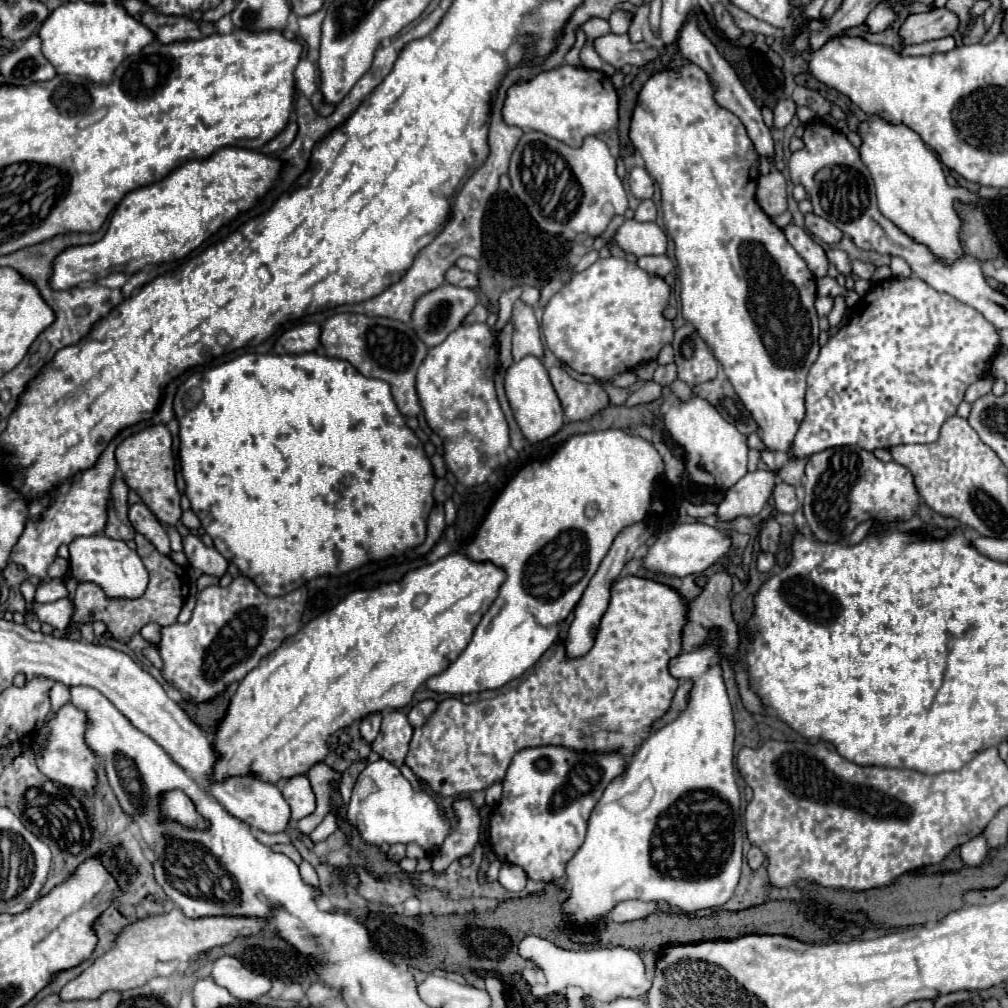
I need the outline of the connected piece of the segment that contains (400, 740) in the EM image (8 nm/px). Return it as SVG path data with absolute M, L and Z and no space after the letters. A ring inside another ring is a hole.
M389 710L383 714L381 732L373 742L373 752L381 758L391 758L393 764L403 766L403 760L409 752L409 742L413 736L413 728L401 710Z

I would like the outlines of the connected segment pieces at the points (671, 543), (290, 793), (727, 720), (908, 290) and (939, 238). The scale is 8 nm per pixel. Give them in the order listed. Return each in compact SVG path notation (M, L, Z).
M703 522L691 524L677 524L667 534L661 534L655 544L645 554L645 568L653 572L663 572L669 576L689 576L689 574L703 574L707 568L715 566L721 558L725 558L731 550L731 536L715 526Z
M295 776L295 778L287 780L287 784L283 788L283 798L291 806L291 820L293 822L309 816L317 806L315 792L313 792L307 776Z
M703 646L697 652L683 652L673 658L669 668L675 678L695 682L689 706L677 720L653 732L637 748L625 772L605 788L601 800L593 808L585 842L567 862L565 878L571 892L559 908L563 918L561 928L571 926L579 932L601 932L609 912L627 898L667 902L685 913L694 913L701 908L725 904L739 882L743 834L735 777L735 726L721 678L719 656L715 646Z
M887 278L879 284L875 284L851 310L849 322L845 326L839 328L839 332L835 336L829 338L829 342L821 348L819 358L815 360L815 364L809 368L809 376L807 376L807 394L805 394L805 408L807 414L799 426L799 432L795 436L793 448L789 454L803 458L803 456L811 456L815 452L827 450L827 448L835 448L835 446L847 446L847 444L855 444L861 446L865 450L877 450L877 448L891 448L897 444L909 444L909 442L919 442L919 444L927 444L927 442L935 442L939 436L939 428L943 426L943 422L955 414L957 404L963 400L963 394L967 390L969 384L977 382L979 378L983 378L989 368L991 368L991 360L995 356L995 352L999 350L999 336L995 332L995 326L989 324L975 308L969 308L967 304L961 304L957 298L945 294L945 292L937 292L933 288L929 288L923 280L919 278Z
M871 116L867 122L863 122L859 130L863 138L863 144L859 148L861 160L875 182L881 214L909 238L927 246L941 264L951 266L961 260L961 218L953 208L953 200L959 196L959 190L947 184L943 168L935 154L921 142L921 138L913 130L905 126L891 126L877 116Z

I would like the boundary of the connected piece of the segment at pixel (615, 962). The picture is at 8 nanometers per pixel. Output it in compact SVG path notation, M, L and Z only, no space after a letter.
M525 936L519 942L519 956L523 956L525 960L531 960L539 970L545 972L547 978L547 992L555 992L555 994L563 994L567 986L579 986L583 988L583 992L587 996L599 998L601 1002L613 1002L617 998L637 998L641 994L647 994L651 980L645 976L645 966L639 958L639 954L635 950L627 950L627 948L595 948L595 950L563 950L559 946L555 946L553 942L539 938L539 936Z

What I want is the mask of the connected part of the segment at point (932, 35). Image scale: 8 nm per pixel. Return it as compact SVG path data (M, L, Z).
M939 8L923 14L909 14L899 28L899 38L903 46L923 44L927 40L939 40L955 34L959 20L953 12Z

